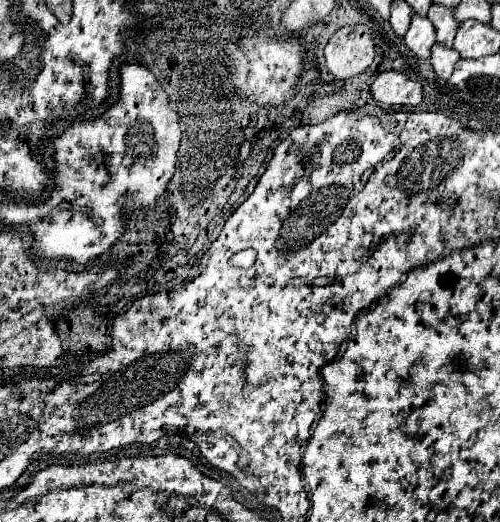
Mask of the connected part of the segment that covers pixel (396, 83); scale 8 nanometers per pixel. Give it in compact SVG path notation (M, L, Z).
M381 72L371 84L371 96L383 106L417 106L423 98L421 84L399 72Z

